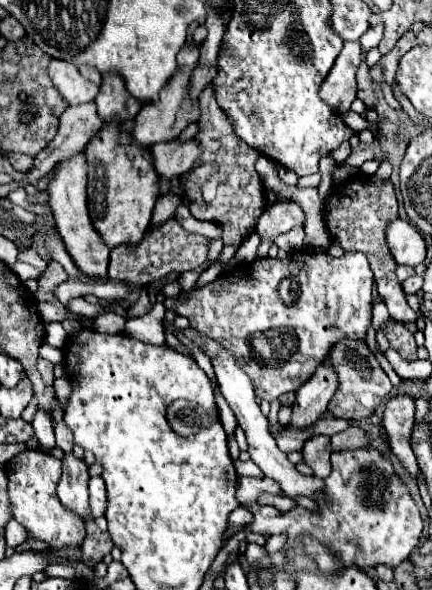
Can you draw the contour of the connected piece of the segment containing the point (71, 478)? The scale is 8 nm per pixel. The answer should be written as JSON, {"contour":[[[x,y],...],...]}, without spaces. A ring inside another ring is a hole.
{"contour":[[[74,453],[62,457],[62,477],[58,481],[58,497],[62,505],[78,513],[82,519],[90,517],[88,505],[88,465]]]}

